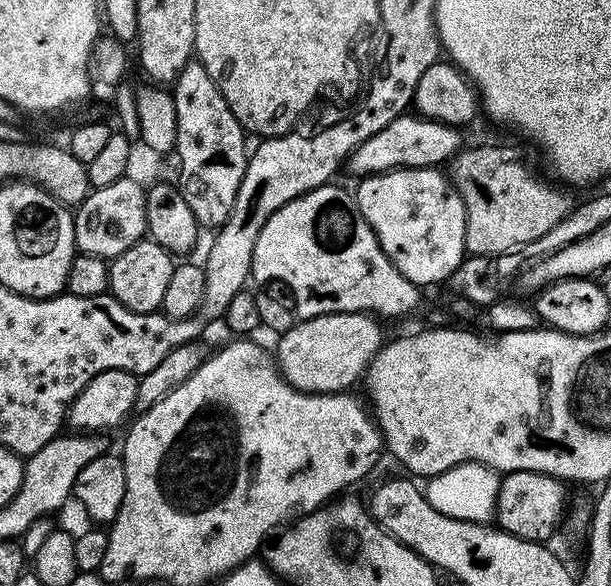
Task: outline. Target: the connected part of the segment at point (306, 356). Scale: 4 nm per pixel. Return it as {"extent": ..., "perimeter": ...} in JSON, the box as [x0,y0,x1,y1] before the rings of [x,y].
{"extent":[275,314,387,394],"perimeter":[[[324,314],[294,321],[293,327],[276,339],[275,361],[281,375],[305,394],[339,394],[364,379],[371,360],[381,350],[387,335],[374,315]]]}

